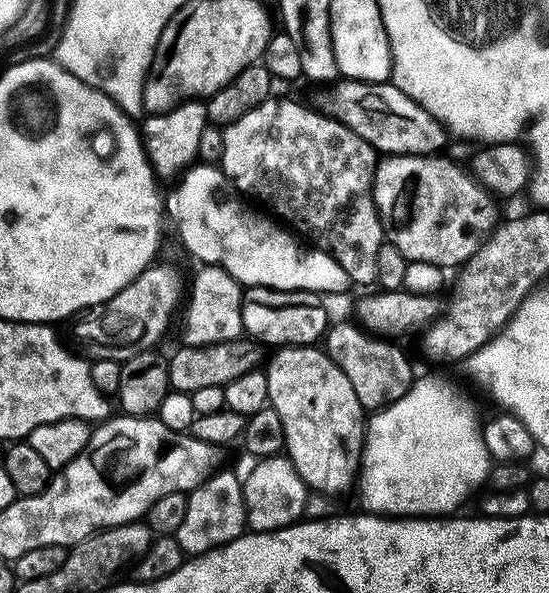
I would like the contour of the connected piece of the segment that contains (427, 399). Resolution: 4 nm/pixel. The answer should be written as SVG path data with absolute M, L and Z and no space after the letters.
M423 377L412 380L411 390L406 397L397 399L397 403L387 406L385 409L378 410L374 414L375 421L368 420L365 425L365 452L361 462L361 472L357 478L357 490L359 497L363 500L363 505L368 514L386 515L392 519L402 519L404 517L438 517L451 515L455 509L479 484L484 484L493 468L493 458L487 449L486 439L483 437L484 426L475 414L475 409L471 405L463 405L463 397L455 389L447 389L447 385L439 377Z

